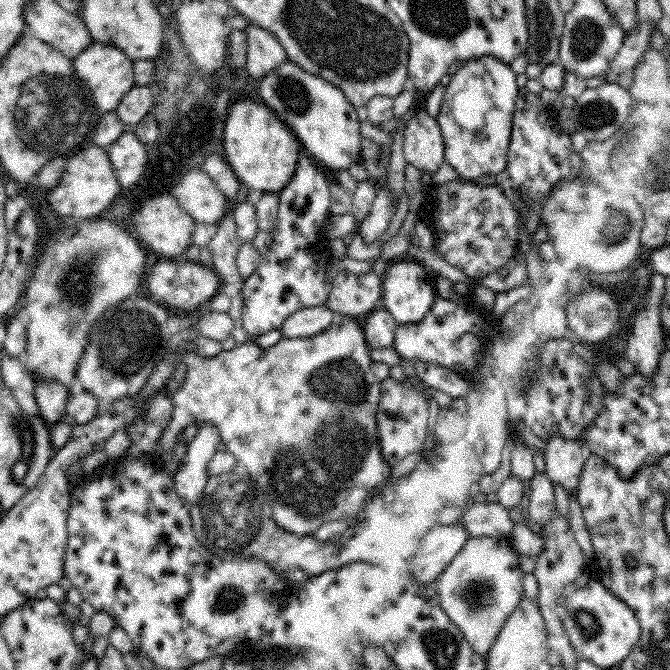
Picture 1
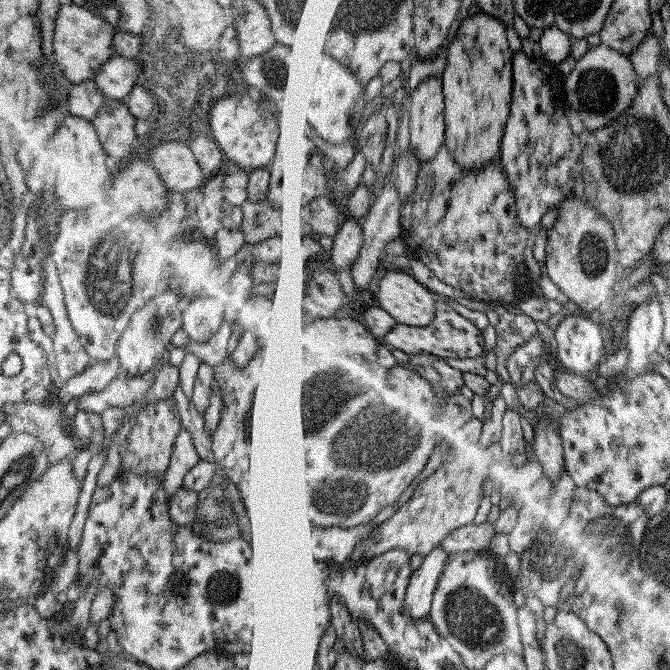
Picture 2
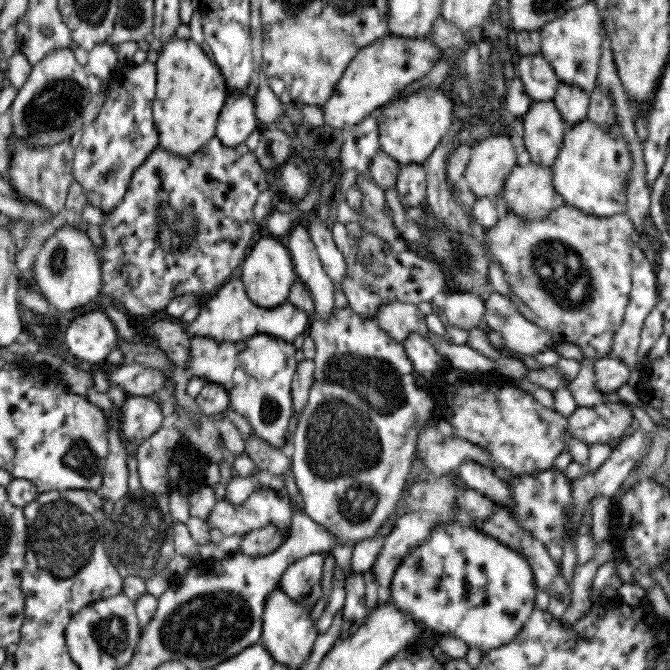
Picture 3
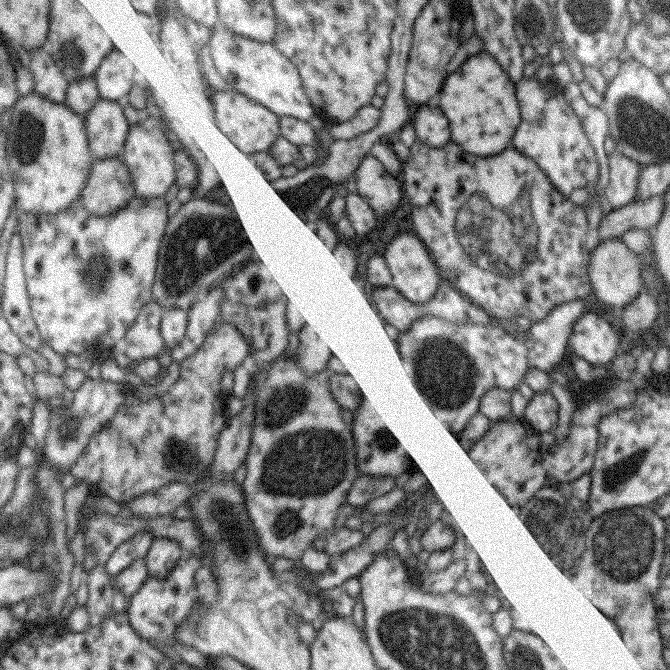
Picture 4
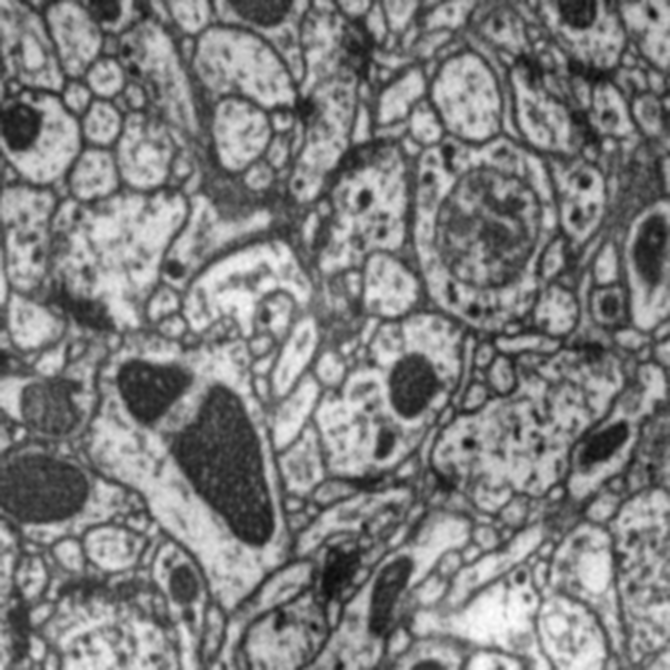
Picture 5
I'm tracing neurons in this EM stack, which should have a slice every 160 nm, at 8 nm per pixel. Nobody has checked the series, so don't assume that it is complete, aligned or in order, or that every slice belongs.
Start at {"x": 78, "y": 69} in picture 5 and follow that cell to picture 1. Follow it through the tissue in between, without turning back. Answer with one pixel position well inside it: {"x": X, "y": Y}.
{"x": 106, "y": 72}

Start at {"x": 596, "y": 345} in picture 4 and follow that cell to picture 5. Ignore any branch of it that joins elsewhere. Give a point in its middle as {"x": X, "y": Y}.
{"x": 555, "y": 312}

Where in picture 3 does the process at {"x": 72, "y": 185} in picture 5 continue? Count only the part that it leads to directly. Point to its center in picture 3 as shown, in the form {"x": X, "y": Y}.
{"x": 531, "y": 193}

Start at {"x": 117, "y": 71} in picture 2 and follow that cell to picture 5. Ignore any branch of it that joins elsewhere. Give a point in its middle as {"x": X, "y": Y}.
{"x": 105, "y": 79}

